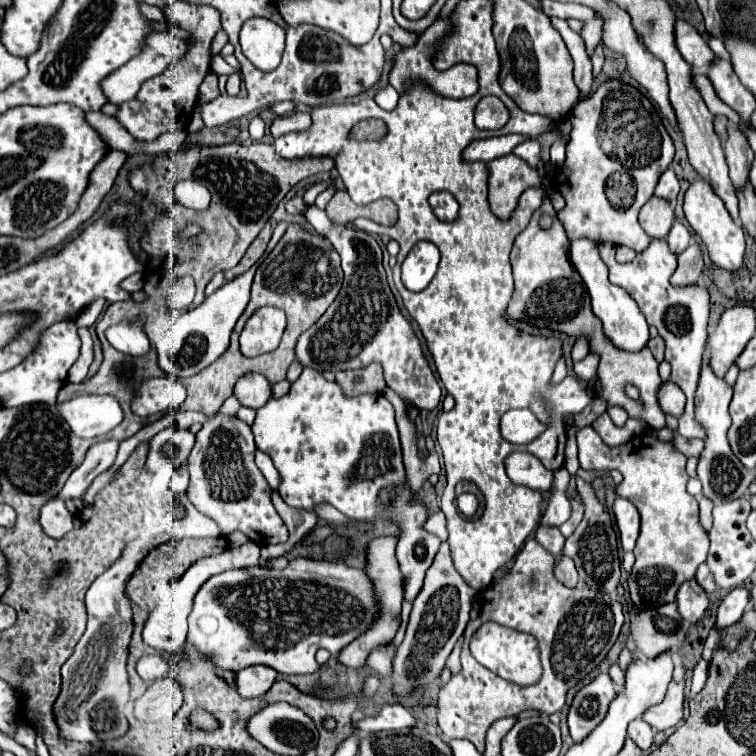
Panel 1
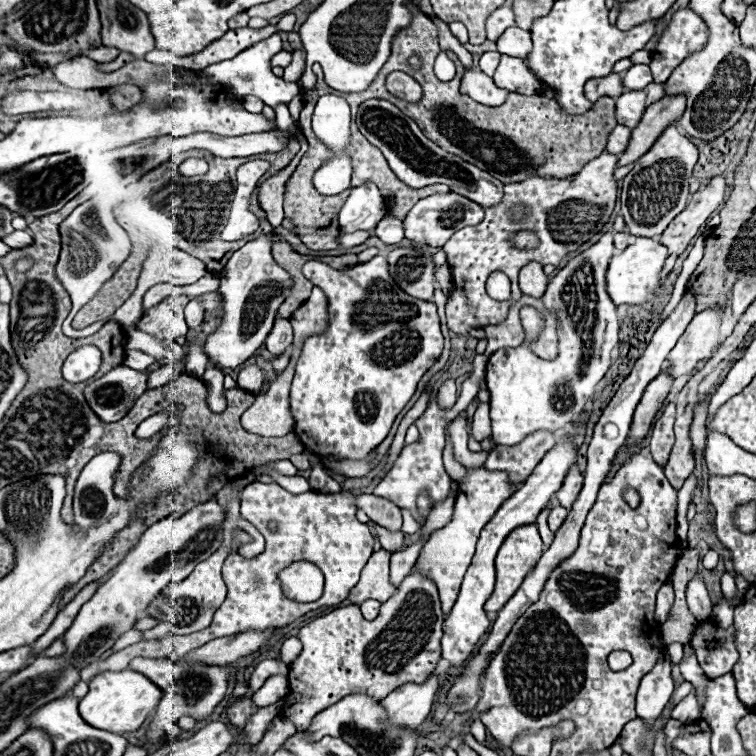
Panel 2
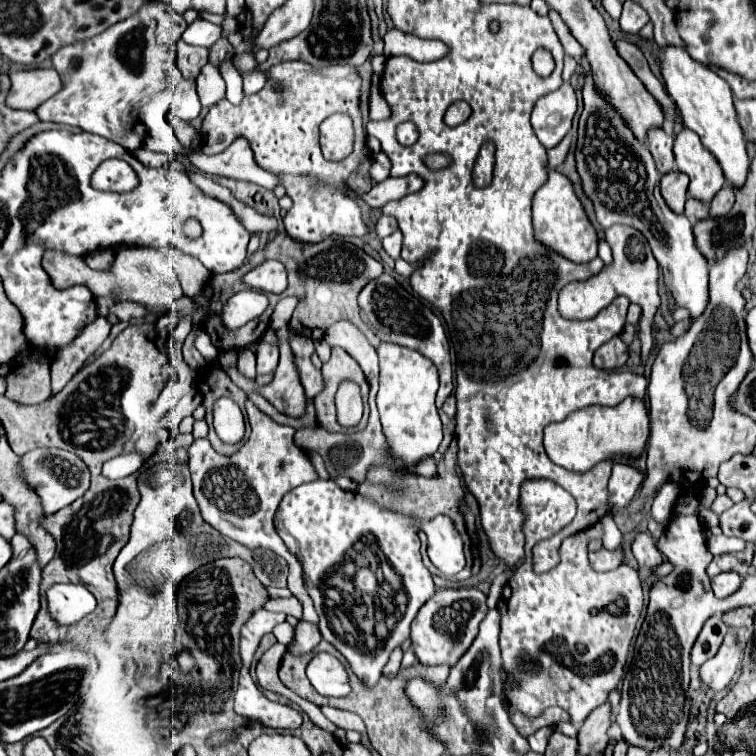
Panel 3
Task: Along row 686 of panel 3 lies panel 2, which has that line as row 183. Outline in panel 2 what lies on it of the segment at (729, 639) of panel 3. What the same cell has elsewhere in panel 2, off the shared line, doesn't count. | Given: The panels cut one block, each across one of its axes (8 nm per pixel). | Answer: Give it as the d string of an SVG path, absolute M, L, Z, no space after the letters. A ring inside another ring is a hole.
M716 176L710 184L700 186L700 190L692 196L692 200L676 216L676 220L668 224L660 238L660 244L668 248L668 254L682 254L686 250L690 240L698 234L700 226L724 202L726 186L726 176Z

